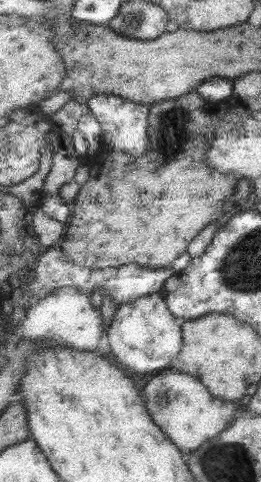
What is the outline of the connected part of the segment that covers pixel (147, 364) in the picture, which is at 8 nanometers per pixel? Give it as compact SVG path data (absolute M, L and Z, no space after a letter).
M162 293L149 295L118 307L111 328L106 331L110 356L127 372L149 375L167 370L184 346L183 320L173 315Z

